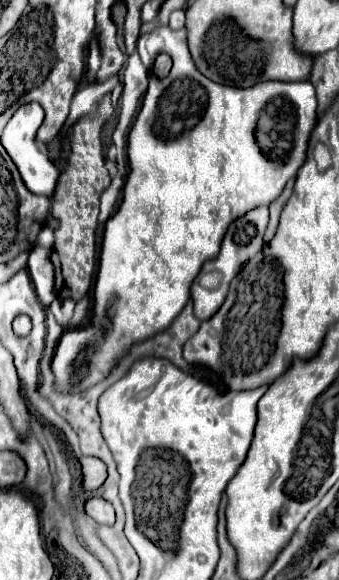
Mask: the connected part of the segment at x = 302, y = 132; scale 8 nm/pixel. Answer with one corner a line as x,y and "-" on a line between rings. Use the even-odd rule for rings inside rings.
157,26
153,28
151,32
147,34
141,34
139,36
139,42
137,42
137,48
139,48
139,54
141,54
141,60
143,64
149,68
147,64
147,56
149,54
161,54
161,52
167,52
171,58
173,58
173,68
171,68
171,74
163,80
157,80
157,78
149,78
149,88
147,88
147,94
143,98
143,106
139,110
139,116
129,132
129,146
127,146
127,156
129,156
129,176
127,176
127,182
125,182
125,188
123,188
123,204
119,206
117,214
109,218
107,226
105,226
105,236
103,236
103,246
101,246
101,260
99,260
99,272
97,272
97,282
95,282
95,306
93,306
93,318
91,318
91,324
85,326
85,328
79,328
79,330
73,330
69,334
63,334
61,340
59,340
59,346
57,346
57,352
55,352
55,358
53,358
53,372
55,372
55,384
59,388
59,392
81,392
93,384
97,384
99,380
103,380
109,370
115,366
115,360
127,352
127,348
133,344
133,342
139,342
139,340
145,340
161,330
167,328
167,324
171,324
175,320
175,316
183,310
183,306
187,304
189,300
189,286
191,282
195,280
195,276
199,274
201,266
205,260
211,260
217,256
219,252
219,246
221,246
221,240
227,232
227,226
237,218
237,216
243,216
243,212
249,212
253,210
255,206
269,206
285,188
287,180
295,178
297,176
297,170
303,166
305,162
305,152
307,152
307,140
309,140
309,134
315,126
315,120
317,120
317,98
315,98
315,88
311,82
259,82
251,88
233,88
233,86
223,86
223,84
217,84
213,80
209,80
207,76
203,76
201,72
197,72
195,68
195,62
191,60
191,52
187,48
187,30
181,28
181,30
171,30
169,26
-
273,98
289,98
291,104
297,104
297,126
295,126
295,146
293,150
289,152
289,156
283,160
283,162
275,162
271,158
267,158
263,154
263,150
259,148
257,144
257,138
255,138
255,128
257,128
257,120
261,116
261,112
265,110
265,106
273,100

